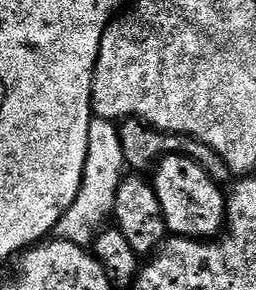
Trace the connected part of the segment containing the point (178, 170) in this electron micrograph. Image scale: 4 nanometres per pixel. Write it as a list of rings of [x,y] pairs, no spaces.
[[[169,153],[166,154],[154,166],[153,174],[155,173],[155,177],[153,176],[153,184],[155,187],[155,190],[157,191],[157,199],[161,199],[161,211],[165,215],[165,223],[167,224],[167,232],[168,234],[177,236],[177,237],[185,237],[188,239],[203,239],[206,238],[208,235],[206,233],[215,233],[211,235],[219,235],[224,232],[225,229],[225,222],[227,220],[227,197],[225,196],[225,193],[222,193],[220,182],[216,181],[215,178],[210,177],[207,172],[202,169],[193,159],[189,159],[188,157],[183,157],[179,153]]]

